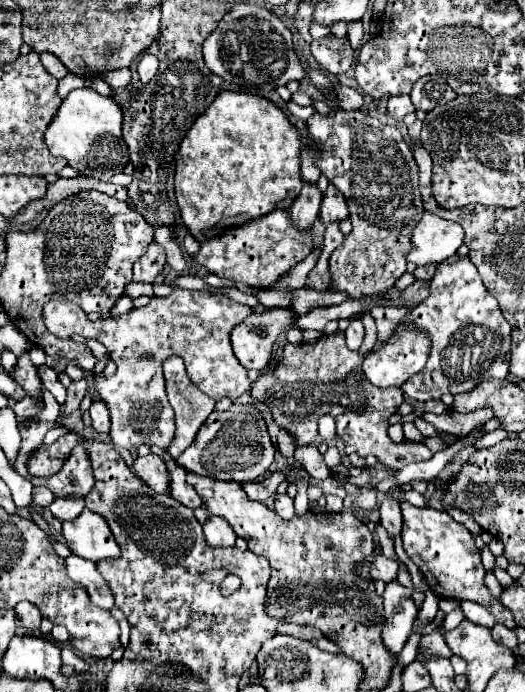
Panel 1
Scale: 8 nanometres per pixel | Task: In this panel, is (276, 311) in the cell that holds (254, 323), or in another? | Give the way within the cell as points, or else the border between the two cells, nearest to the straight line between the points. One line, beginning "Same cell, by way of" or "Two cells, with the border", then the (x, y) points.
Same cell, by way of (266, 320)

